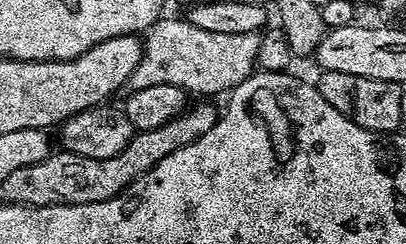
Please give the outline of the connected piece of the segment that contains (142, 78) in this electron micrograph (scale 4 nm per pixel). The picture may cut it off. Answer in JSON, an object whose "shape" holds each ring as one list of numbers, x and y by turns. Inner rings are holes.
{"shape":[[163,17,157,23,153,23,150,30,145,32,140,65,136,65,136,69,132,69,132,77,128,84,129,90,139,91,140,89,148,89,151,85,176,85,180,89,184,89,191,96,198,95,194,97,214,97,210,95,218,95,221,91,229,93,234,90,236,85,240,85,247,77,254,74,258,62,257,51,260,49,261,41,262,35,257,31,252,33,207,33,204,29,196,29,196,25,192,25,184,17,178,17,178,19]]}

